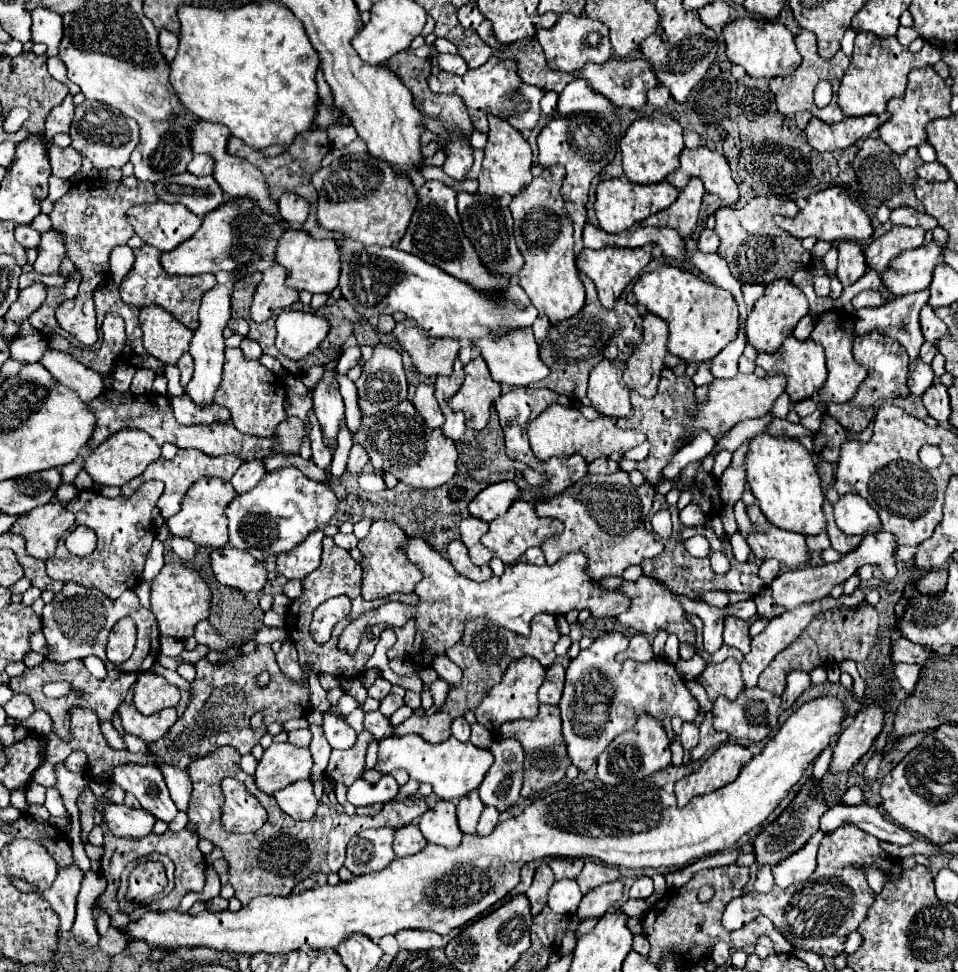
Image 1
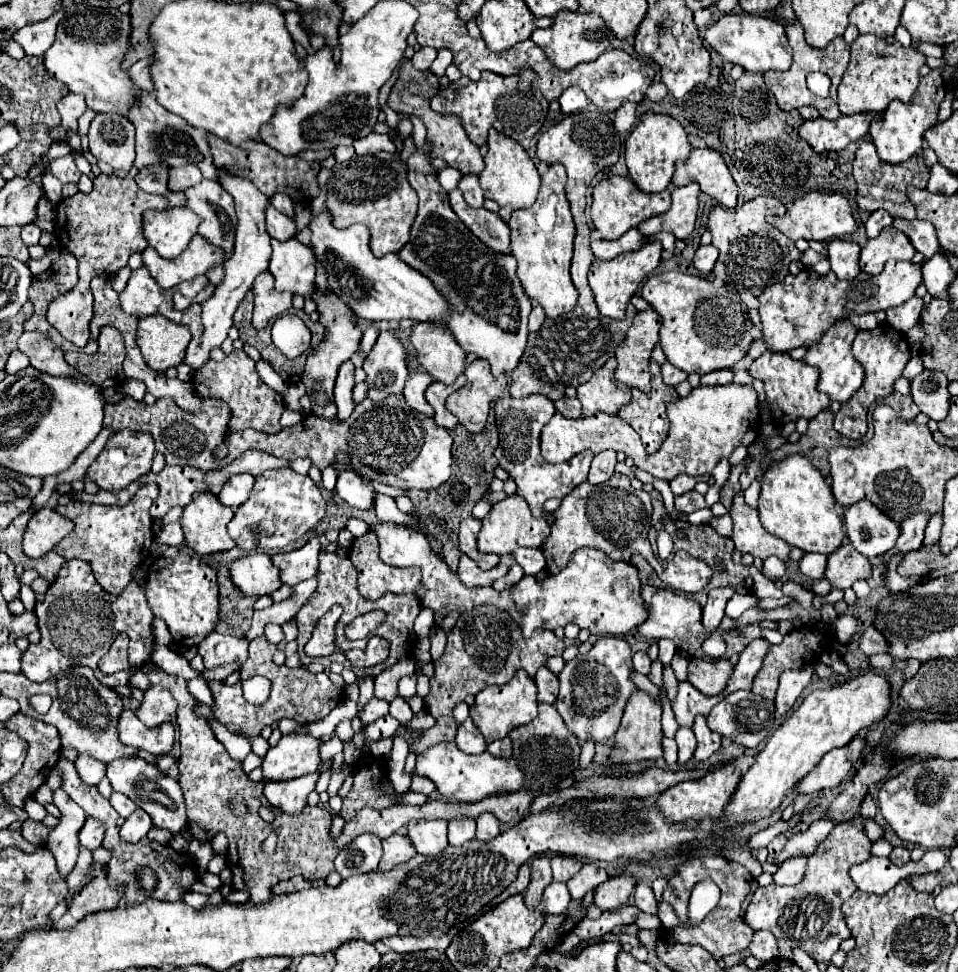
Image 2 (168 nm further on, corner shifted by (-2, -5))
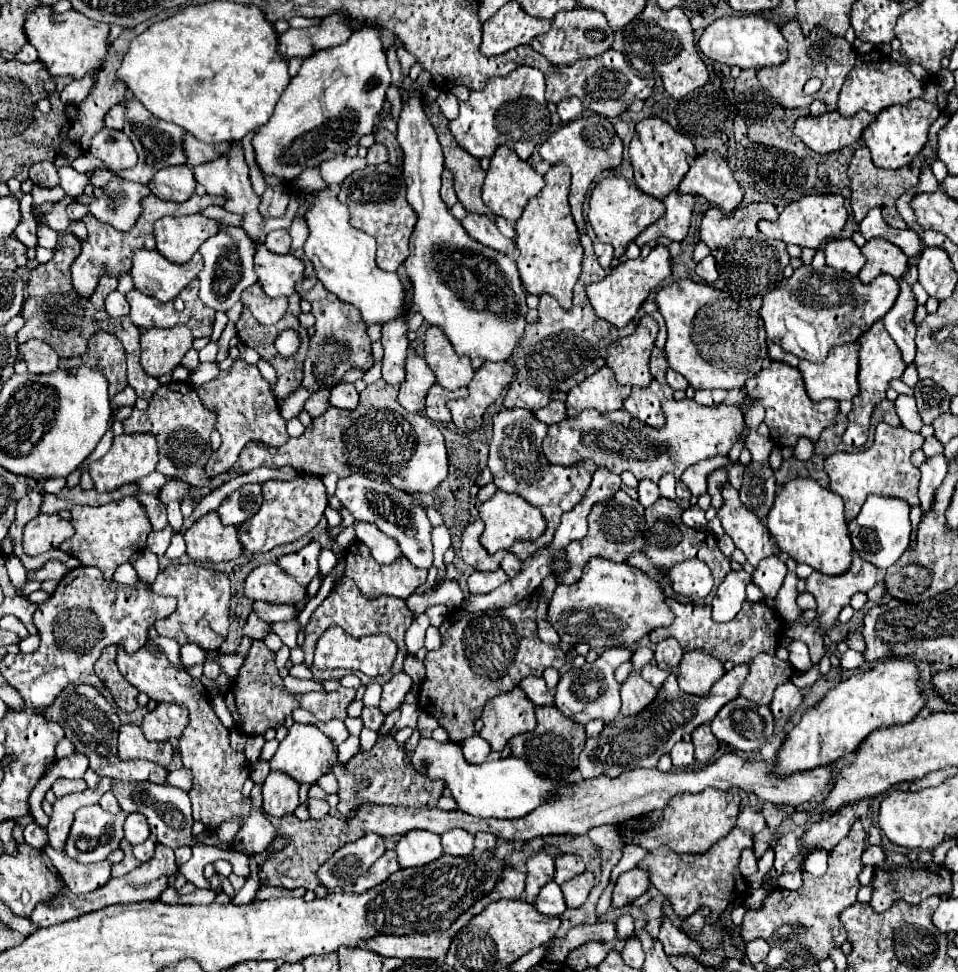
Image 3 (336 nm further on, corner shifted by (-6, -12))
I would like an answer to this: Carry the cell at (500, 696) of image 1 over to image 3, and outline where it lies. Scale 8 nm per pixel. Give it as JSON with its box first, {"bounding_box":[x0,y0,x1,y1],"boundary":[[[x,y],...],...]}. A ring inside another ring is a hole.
{"bounding_box":[480,688,536,750],"boundary":[[[514,688],[486,704],[482,722],[484,728],[480,730],[480,736],[492,746],[492,750],[502,750],[512,736],[536,728],[534,704],[520,688]]]}

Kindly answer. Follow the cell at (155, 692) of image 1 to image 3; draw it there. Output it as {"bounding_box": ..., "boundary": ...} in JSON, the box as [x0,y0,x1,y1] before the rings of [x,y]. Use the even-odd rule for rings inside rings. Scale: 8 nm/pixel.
{"bounding_box":[142,702,188,742],"boundary":[[[160,702],[154,712],[148,712],[144,716],[142,732],[148,740],[166,742],[178,738],[186,726],[188,726],[188,710],[184,706]]]}

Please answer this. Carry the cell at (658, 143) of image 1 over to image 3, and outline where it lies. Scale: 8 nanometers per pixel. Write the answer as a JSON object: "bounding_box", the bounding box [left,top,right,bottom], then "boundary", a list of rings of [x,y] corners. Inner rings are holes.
{"bounding_box":[630,118,696,198],"boundary":[[[646,118],[636,124],[636,134],[630,142],[630,162],[634,168],[634,182],[636,186],[654,196],[654,198],[666,198],[670,192],[674,192],[688,172],[688,158],[696,156],[696,148],[690,138],[678,134],[668,122],[660,118]]]}

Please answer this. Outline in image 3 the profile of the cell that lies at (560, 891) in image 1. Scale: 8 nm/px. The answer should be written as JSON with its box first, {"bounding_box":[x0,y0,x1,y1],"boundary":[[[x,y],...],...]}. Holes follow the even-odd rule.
{"bounding_box":[534,880,566,916],"boundary":[[[554,880],[548,882],[544,888],[540,888],[538,898],[534,902],[534,908],[538,912],[542,912],[544,916],[560,916],[560,914],[564,914],[566,902],[564,902],[560,886]]]}

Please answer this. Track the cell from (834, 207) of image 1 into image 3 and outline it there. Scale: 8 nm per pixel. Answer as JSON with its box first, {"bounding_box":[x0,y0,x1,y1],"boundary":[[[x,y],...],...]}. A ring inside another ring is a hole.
{"bounding_box":[758,194,848,250],"boundary":[[[818,194],[818,196],[804,196],[796,202],[790,202],[776,222],[762,220],[758,222],[758,228],[764,236],[772,240],[782,240],[786,244],[796,244],[796,246],[806,246],[816,250],[828,240],[840,236],[846,224],[846,218],[848,218],[848,212],[844,208],[844,198],[840,194]]]}

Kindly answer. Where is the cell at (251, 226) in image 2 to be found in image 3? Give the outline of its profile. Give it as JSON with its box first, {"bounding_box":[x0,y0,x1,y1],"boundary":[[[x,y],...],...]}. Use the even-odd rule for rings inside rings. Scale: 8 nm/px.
{"bounding_box":[194,142,304,244],"boundary":[[[236,142],[230,146],[230,150],[226,154],[222,154],[220,158],[216,160],[210,160],[210,162],[204,162],[200,166],[194,168],[194,178],[198,184],[202,184],[206,188],[206,194],[214,194],[214,196],[224,196],[228,198],[226,204],[224,204],[224,210],[230,210],[230,212],[236,212],[236,214],[242,214],[244,222],[242,222],[242,228],[248,232],[250,238],[254,238],[258,244],[264,244],[264,238],[270,230],[278,230],[278,228],[288,228],[296,216],[296,210],[298,206],[304,202],[304,194],[298,194],[298,192],[292,192],[290,194],[290,204],[288,204],[288,210],[284,214],[284,218],[262,218],[260,212],[258,212],[258,204],[260,204],[260,198],[254,194],[252,186],[250,186],[250,176],[248,176],[248,164],[244,160],[244,150],[242,150],[242,144]]]}

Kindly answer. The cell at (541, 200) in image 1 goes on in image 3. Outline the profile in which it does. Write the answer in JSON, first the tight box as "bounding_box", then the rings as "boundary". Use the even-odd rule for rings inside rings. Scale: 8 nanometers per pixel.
{"bounding_box":[516,164,582,308],"boundary":[[[554,164],[544,174],[546,186],[524,206],[522,216],[516,222],[516,248],[520,252],[516,264],[520,270],[520,280],[528,294],[552,294],[562,308],[572,306],[572,288],[580,276],[582,246],[576,222],[570,214],[568,192],[570,192],[570,172],[566,164]]]}

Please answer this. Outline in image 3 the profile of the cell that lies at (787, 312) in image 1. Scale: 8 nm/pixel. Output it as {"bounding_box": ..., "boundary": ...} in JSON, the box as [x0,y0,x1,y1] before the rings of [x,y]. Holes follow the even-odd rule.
{"bounding_box":[760,266,898,362],"boundary":[[[800,266],[790,278],[782,280],[778,288],[764,294],[760,316],[766,334],[774,344],[798,358],[820,362],[830,348],[856,342],[858,336],[870,330],[870,326],[894,306],[898,292],[898,280],[886,274],[862,284],[858,276],[836,272],[830,266]]]}

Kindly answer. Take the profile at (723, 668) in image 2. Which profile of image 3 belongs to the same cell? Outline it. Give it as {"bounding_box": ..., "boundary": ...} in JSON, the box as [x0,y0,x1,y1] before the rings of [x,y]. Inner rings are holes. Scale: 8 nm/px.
{"bounding_box":[678,648,724,694],"boundary":[[[702,648],[684,652],[678,666],[678,684],[686,694],[708,694],[720,676],[724,676],[724,668],[718,658]]]}

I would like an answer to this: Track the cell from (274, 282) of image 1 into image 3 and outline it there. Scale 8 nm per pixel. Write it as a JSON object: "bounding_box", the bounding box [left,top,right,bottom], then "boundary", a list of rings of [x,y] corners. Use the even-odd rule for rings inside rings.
{"bounding_box":[240,284,288,324],"boundary":[[[252,284],[250,288],[246,288],[240,300],[260,324],[276,324],[288,310],[288,298],[268,298],[262,292],[260,284]]]}

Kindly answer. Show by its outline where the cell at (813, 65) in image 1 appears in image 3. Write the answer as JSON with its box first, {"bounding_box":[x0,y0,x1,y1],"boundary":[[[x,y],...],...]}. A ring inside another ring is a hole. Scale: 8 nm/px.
{"bounding_box":[758,20,856,110],"boundary":[[[790,20],[782,26],[782,36],[788,42],[788,62],[780,64],[780,68],[760,68],[758,80],[760,84],[772,94],[772,98],[784,106],[784,108],[800,108],[808,106],[814,96],[804,96],[802,88],[810,78],[820,78],[822,88],[818,92],[818,98],[822,98],[826,104],[832,104],[832,110],[836,110],[838,92],[848,76],[848,72],[854,68],[856,52],[850,42],[846,42],[842,36],[832,36],[826,28],[814,28],[808,36],[802,34],[802,28],[796,20]]]}

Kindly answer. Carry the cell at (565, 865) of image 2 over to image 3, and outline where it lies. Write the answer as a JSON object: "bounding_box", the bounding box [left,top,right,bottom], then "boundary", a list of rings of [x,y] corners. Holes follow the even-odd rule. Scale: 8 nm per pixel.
{"bounding_box":[554,854,584,884],"boundary":[[[574,854],[556,856],[556,876],[554,876],[556,884],[562,884],[562,882],[574,878],[580,872],[584,872],[584,862],[578,856],[574,856]]]}

